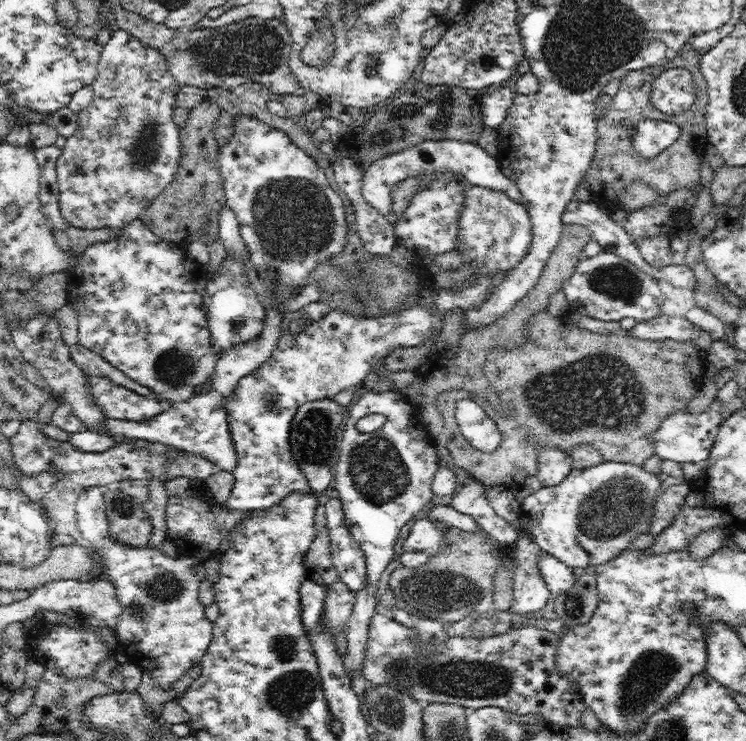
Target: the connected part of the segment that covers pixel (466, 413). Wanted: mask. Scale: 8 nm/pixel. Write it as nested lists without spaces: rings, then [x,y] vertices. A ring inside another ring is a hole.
[[[475,398],[459,400],[455,418],[460,432],[474,448],[487,453],[500,446],[502,435],[497,424],[485,414],[482,403]]]

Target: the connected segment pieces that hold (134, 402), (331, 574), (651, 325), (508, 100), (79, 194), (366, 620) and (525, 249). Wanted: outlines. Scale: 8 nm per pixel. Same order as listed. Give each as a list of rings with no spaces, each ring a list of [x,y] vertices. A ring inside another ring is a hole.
[[[88,377],[87,387],[91,398],[108,419],[150,420],[160,415],[165,407],[156,398],[148,398],[124,385],[114,384],[110,377]]]
[[[318,505],[314,512],[314,534],[305,558],[306,570],[310,580],[326,587],[338,581],[339,574],[331,561],[331,538],[324,505]]]
[[[658,314],[649,321],[636,322],[635,326],[626,332],[642,340],[672,339],[678,342],[696,343],[705,354],[709,354],[714,342],[705,330],[679,316]]]
[[[502,87],[491,94],[484,94],[481,99],[481,119],[485,127],[498,130],[504,122],[512,104],[512,100],[521,97],[518,92],[508,87]]]
[[[121,28],[114,31],[101,50],[98,76],[91,84],[92,102],[78,113],[74,137],[68,138],[56,166],[60,190],[60,213],[76,228],[123,229],[162,194],[176,178],[182,158],[181,130],[173,121],[178,83],[169,73],[164,55],[153,46],[144,46],[138,38]]]
[[[390,389],[386,392],[366,391],[350,410],[350,419],[343,434],[340,456],[337,460],[336,475],[333,476],[333,487],[338,490],[345,514],[346,526],[350,529],[353,537],[359,542],[365,552],[367,566],[367,584],[364,590],[359,590],[356,595],[355,606],[344,632],[348,639],[348,650],[343,656],[344,666],[353,680],[353,674],[357,670],[363,670],[364,654],[370,638],[370,622],[377,611],[376,591],[382,571],[390,564],[394,556],[394,544],[402,530],[402,526],[410,519],[416,519],[418,512],[431,504],[432,481],[440,468],[438,452],[436,451],[437,439],[431,435],[426,423],[418,417],[416,410],[407,403],[402,393]],[[370,414],[382,414],[386,417],[385,424],[372,433],[362,433],[356,429],[356,422]]]
[[[469,186],[459,218],[456,245],[463,254],[466,263],[464,266],[470,265],[474,273],[472,279],[468,279],[464,284],[474,284],[476,279],[514,269],[529,253],[532,237],[532,221],[524,205],[510,199],[504,192]]]

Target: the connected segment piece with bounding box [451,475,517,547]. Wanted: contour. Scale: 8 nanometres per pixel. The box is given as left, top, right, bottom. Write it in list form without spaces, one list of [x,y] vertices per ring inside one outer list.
[[[469,475],[468,479],[457,486],[451,505],[458,512],[474,518],[490,538],[510,547],[517,539],[516,528],[510,525],[510,519],[503,518],[494,511],[488,501],[487,489],[488,487]]]

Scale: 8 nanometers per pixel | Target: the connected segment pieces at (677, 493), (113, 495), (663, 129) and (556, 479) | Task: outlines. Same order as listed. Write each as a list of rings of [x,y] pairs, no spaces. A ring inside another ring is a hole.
[[[683,482],[670,485],[668,489],[660,494],[654,507],[653,521],[649,526],[648,532],[650,534],[660,534],[670,524],[673,524],[690,489],[690,482]]]
[[[120,488],[103,497],[110,535],[128,547],[148,545],[153,524],[140,500],[124,494]]]
[[[642,119],[635,125],[633,144],[637,152],[647,160],[658,157],[681,136],[675,120],[670,122]]]
[[[541,447],[537,449],[537,473],[542,486],[556,486],[571,471],[572,457],[567,451],[558,447]]]

